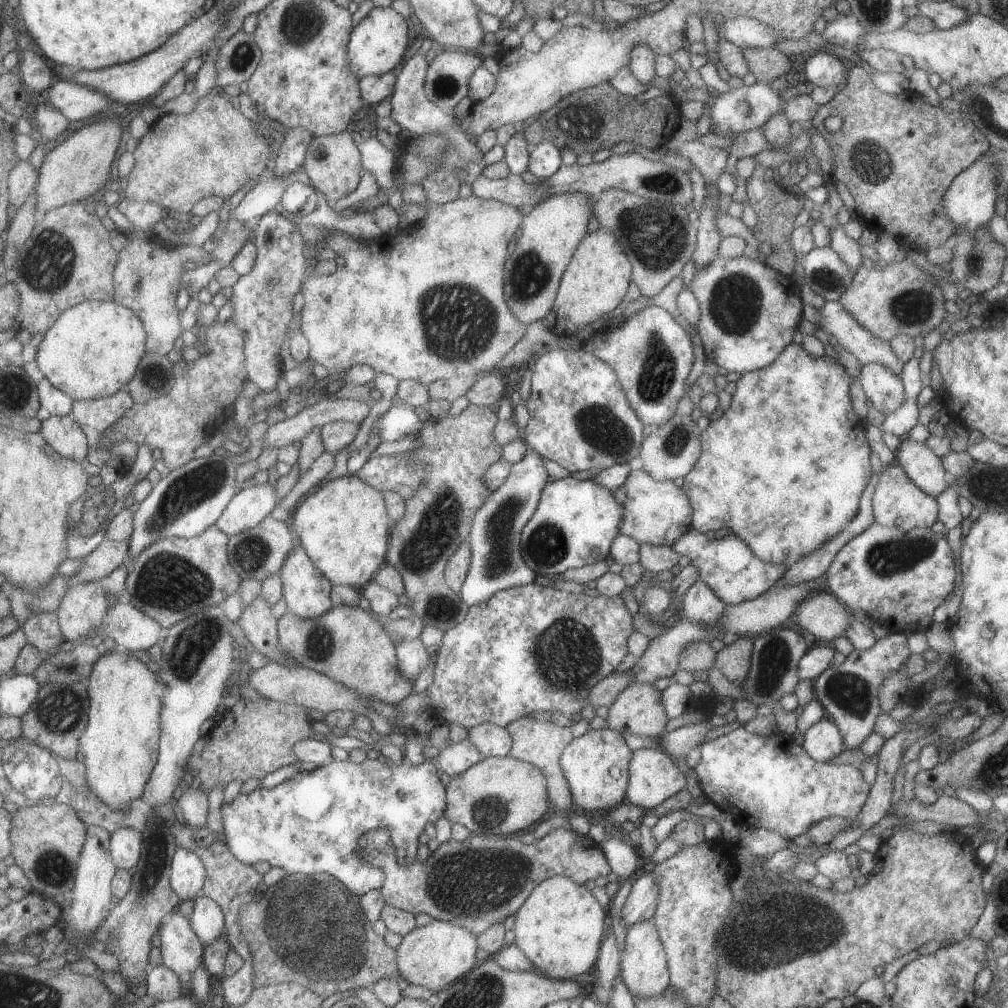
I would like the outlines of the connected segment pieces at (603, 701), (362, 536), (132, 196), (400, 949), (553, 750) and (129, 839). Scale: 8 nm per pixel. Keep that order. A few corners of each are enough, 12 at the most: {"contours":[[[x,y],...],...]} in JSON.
{"contours":[[[613,671],[589,688],[593,709],[611,706],[634,672]],[[345,474],[292,511],[333,585],[359,590],[385,564],[380,491]],[[217,89],[138,140],[121,198],[189,212],[267,173]],[[447,921],[411,929],[397,972],[435,993],[475,964],[476,935]],[[529,716],[506,724],[508,755],[535,765],[549,807],[574,813],[560,767],[569,723]],[[131,827],[110,833],[109,854],[117,869],[132,871],[142,836]]]}

